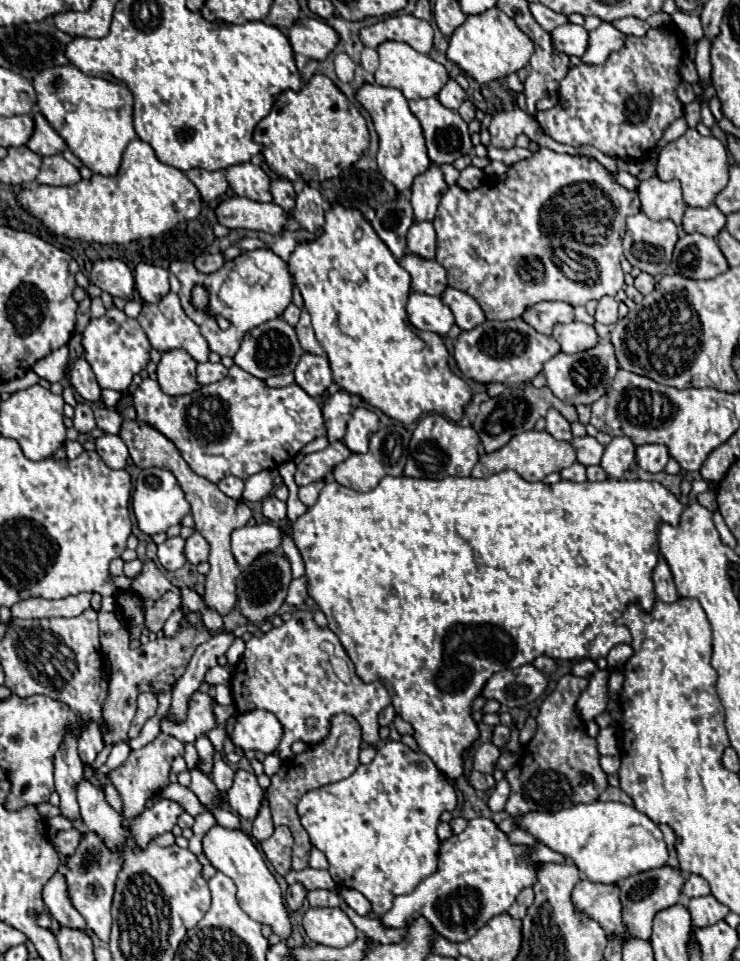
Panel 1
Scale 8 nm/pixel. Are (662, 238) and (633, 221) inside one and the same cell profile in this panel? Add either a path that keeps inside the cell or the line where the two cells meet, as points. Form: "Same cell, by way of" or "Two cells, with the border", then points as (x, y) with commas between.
Same cell, by way of (648, 227)

